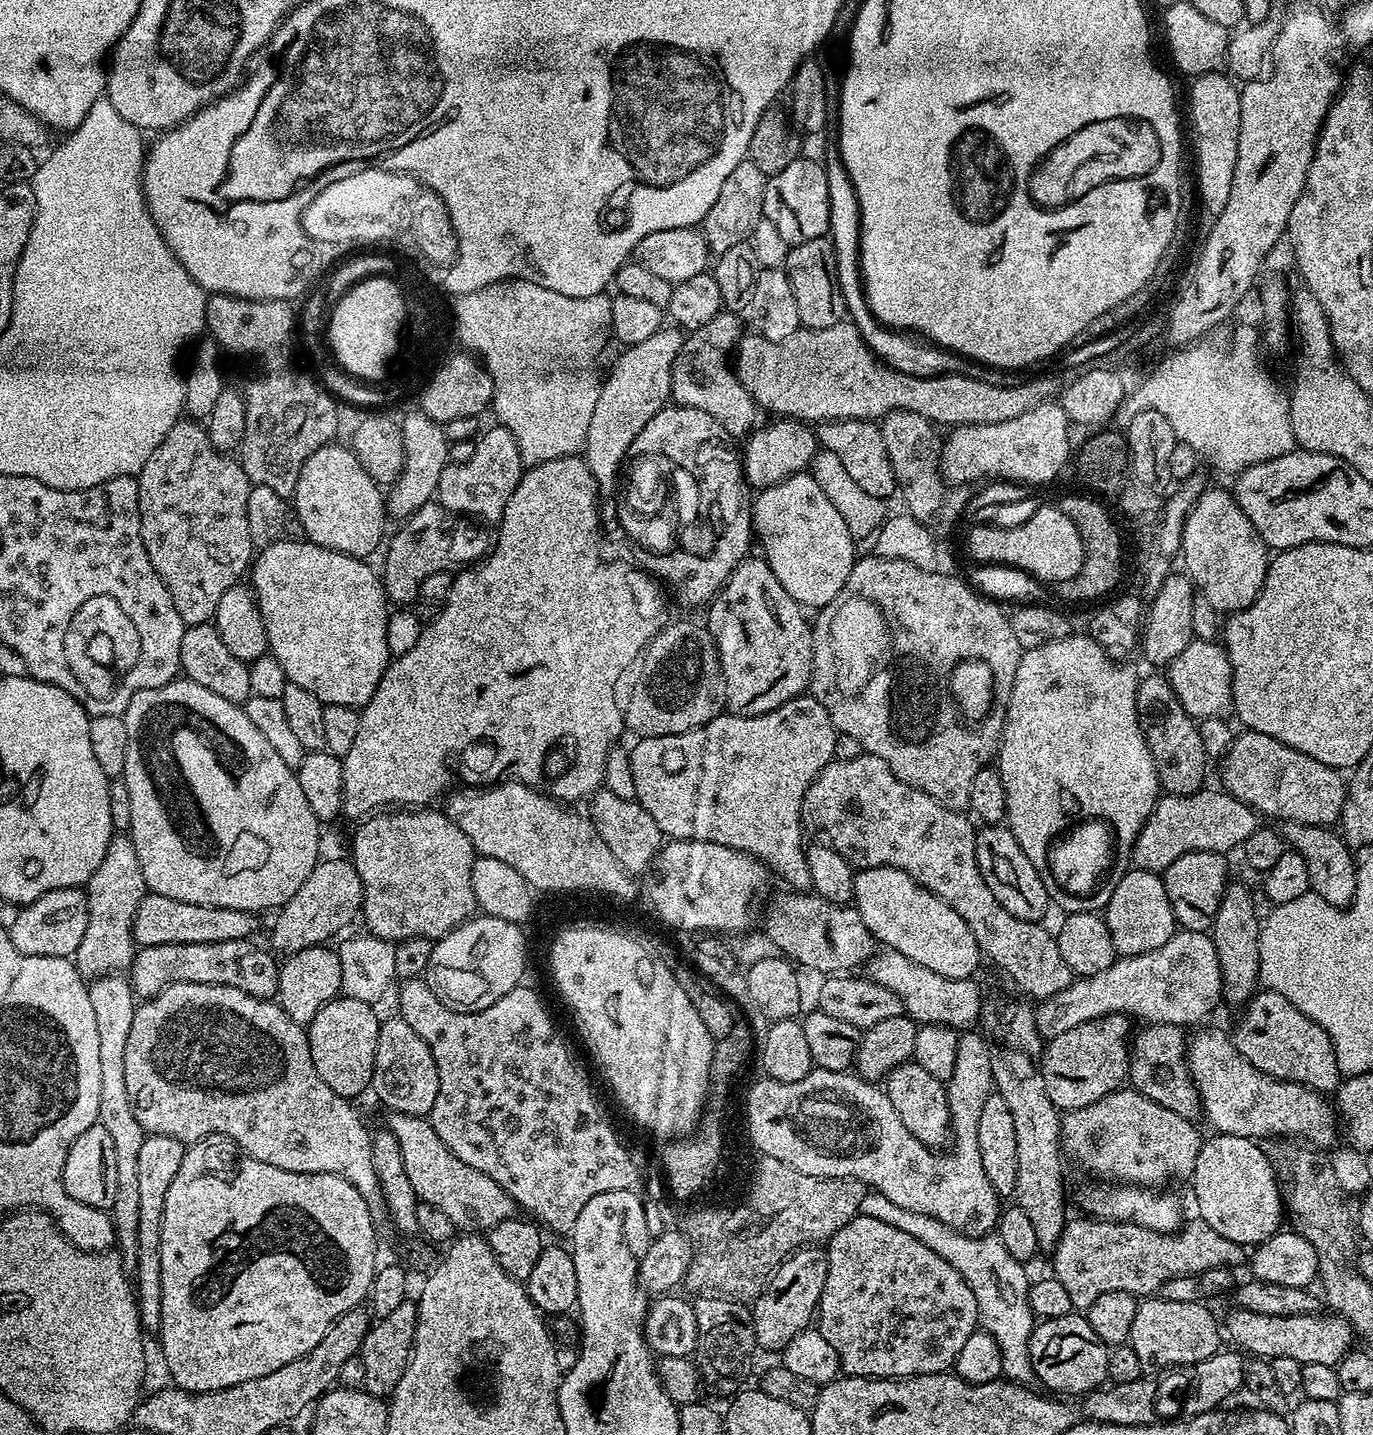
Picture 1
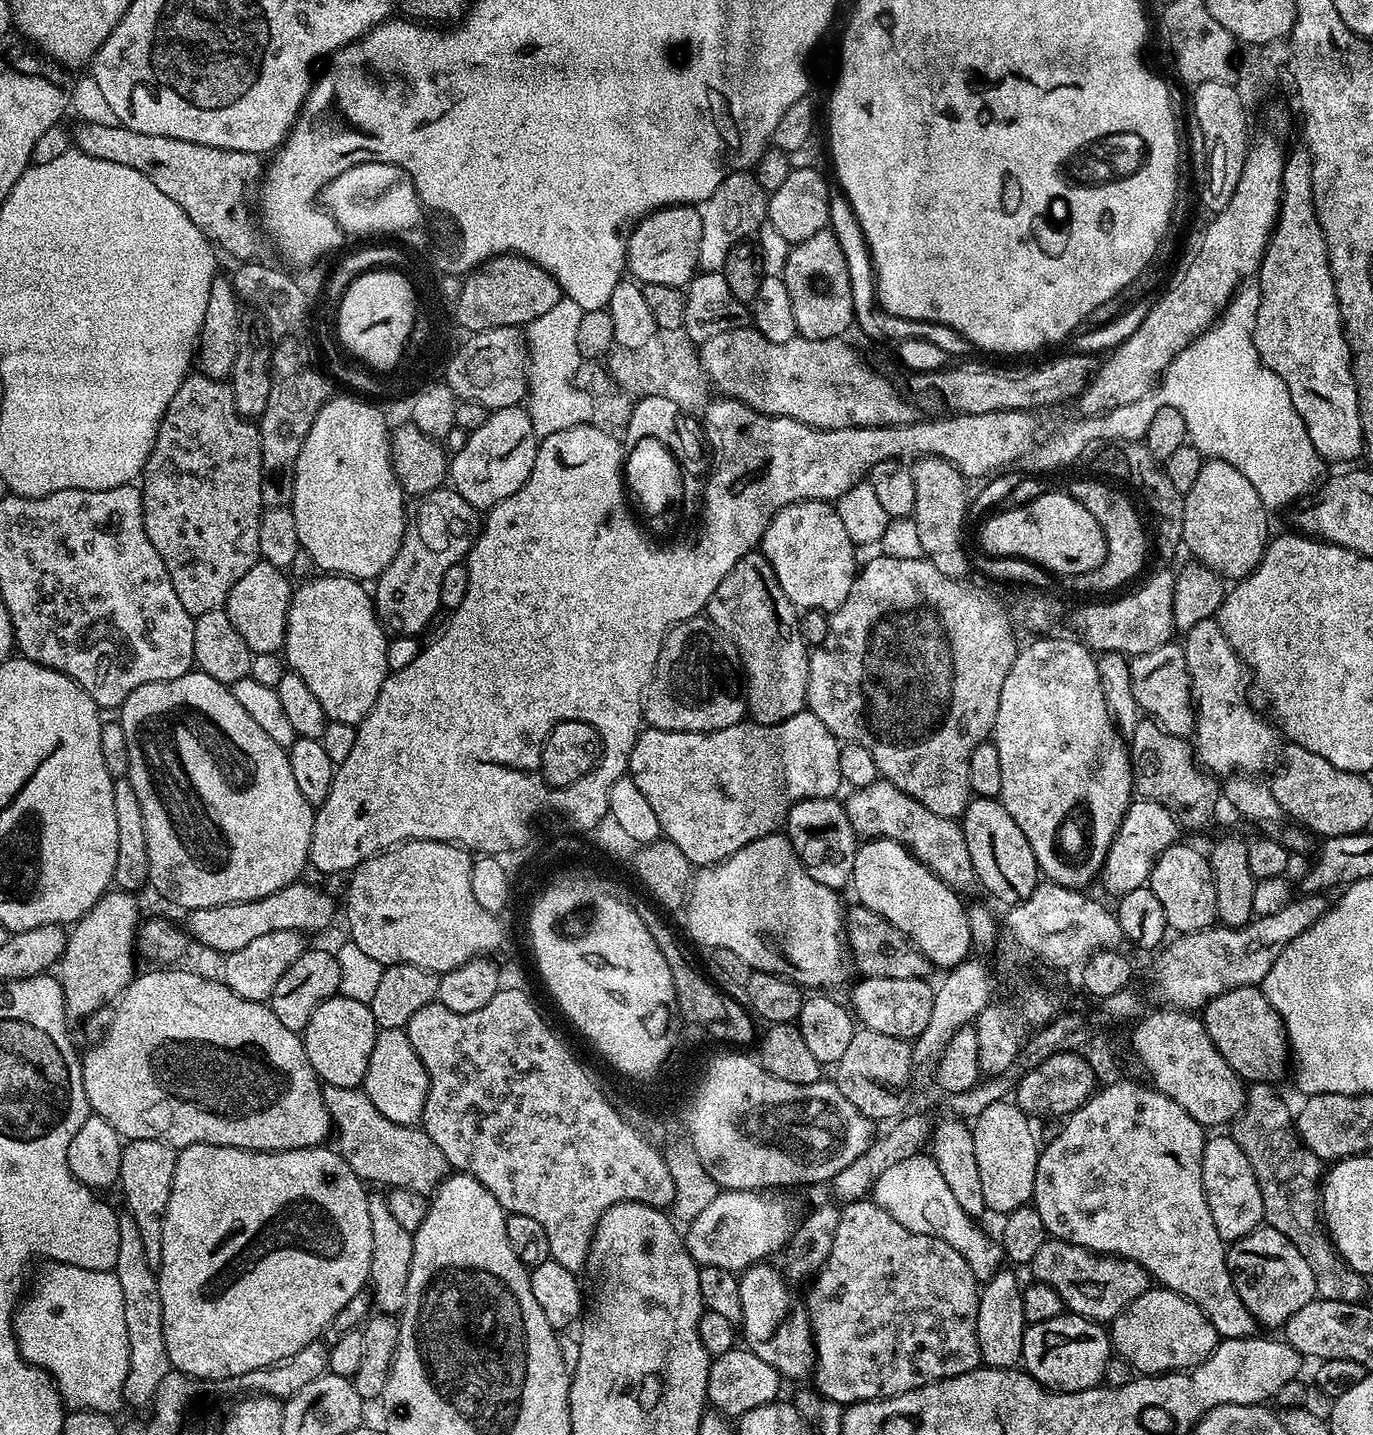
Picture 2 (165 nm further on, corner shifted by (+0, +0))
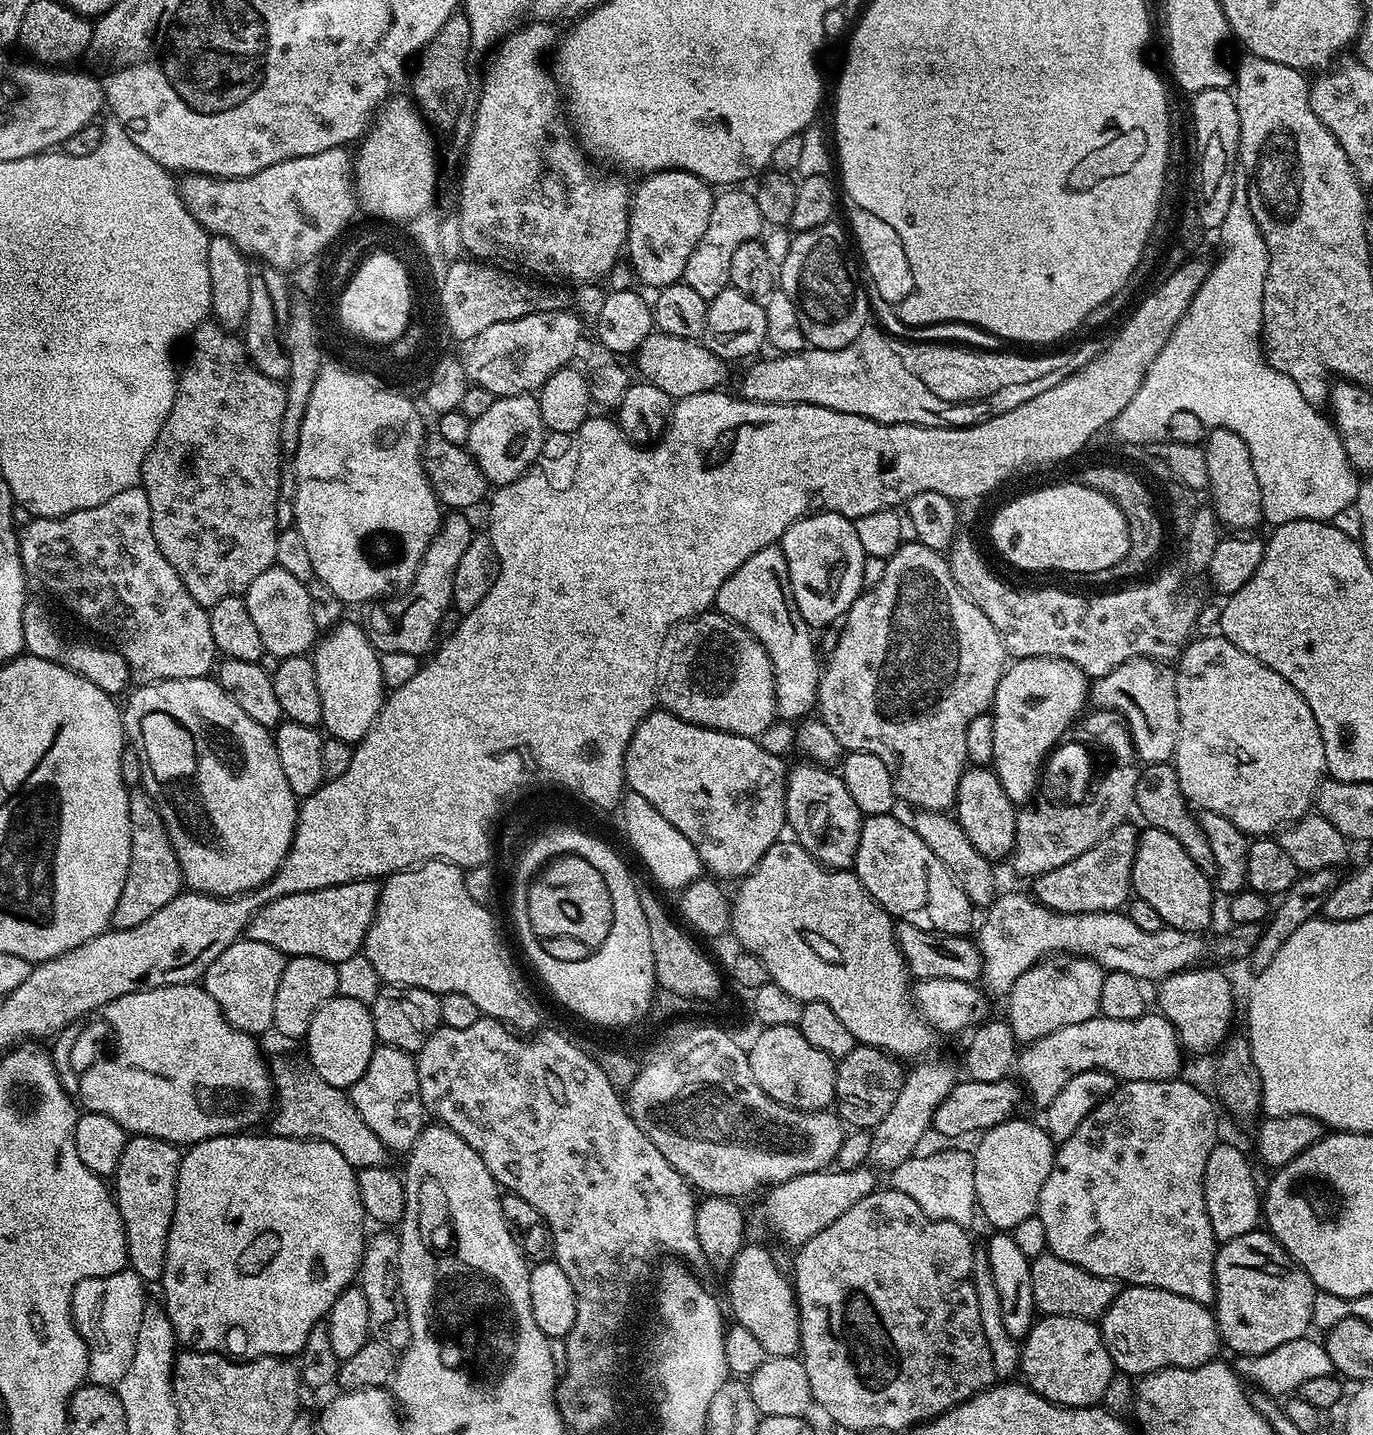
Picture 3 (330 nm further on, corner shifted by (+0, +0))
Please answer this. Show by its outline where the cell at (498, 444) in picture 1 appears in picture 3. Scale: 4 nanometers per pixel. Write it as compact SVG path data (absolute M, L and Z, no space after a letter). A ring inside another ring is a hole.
M532 394L501 396L482 413L482 418L472 421L467 449L482 470L489 485L512 484L541 459L546 429L539 402Z

